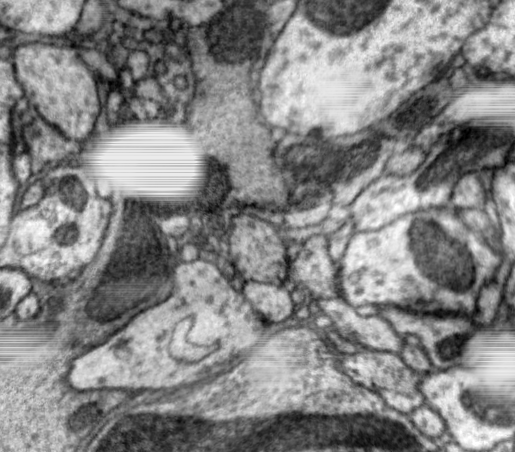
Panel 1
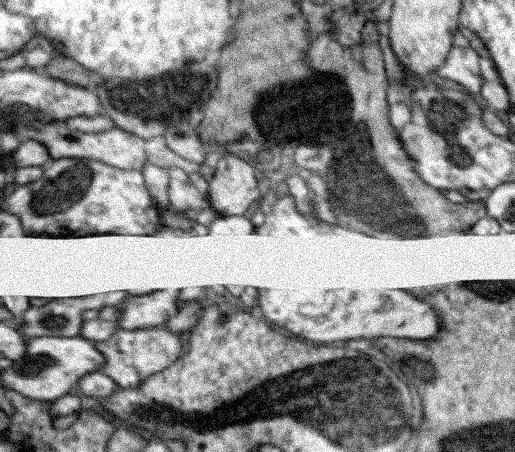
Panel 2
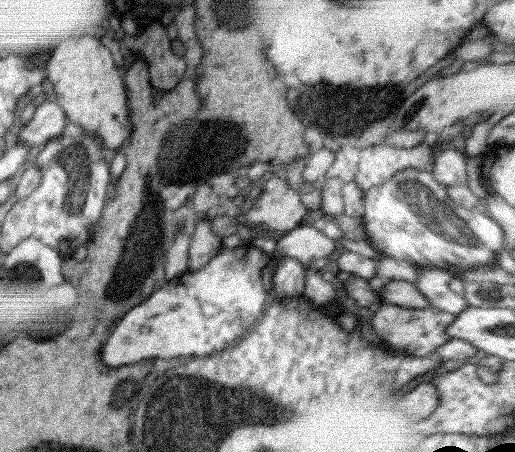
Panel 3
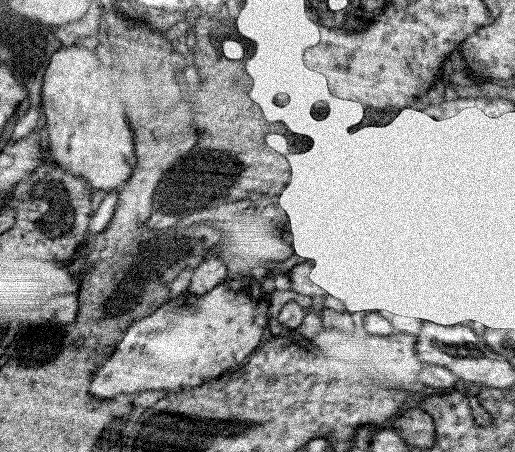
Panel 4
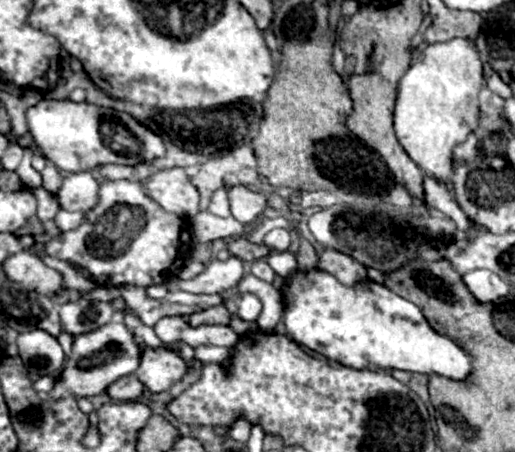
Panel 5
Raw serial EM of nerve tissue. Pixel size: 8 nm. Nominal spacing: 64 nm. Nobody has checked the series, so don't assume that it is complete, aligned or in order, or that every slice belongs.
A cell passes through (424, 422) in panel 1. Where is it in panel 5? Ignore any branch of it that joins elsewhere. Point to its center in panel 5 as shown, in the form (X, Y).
(127, 389)

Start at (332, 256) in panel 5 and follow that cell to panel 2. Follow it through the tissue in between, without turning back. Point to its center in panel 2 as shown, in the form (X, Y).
(297, 188)

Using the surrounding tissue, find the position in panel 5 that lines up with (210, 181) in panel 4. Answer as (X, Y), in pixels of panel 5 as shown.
(334, 163)

